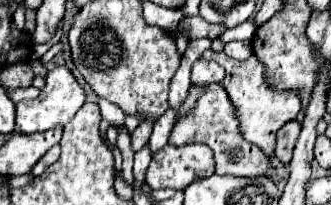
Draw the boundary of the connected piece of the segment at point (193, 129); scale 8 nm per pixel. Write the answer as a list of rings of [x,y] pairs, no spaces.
[[[209,84],[207,92],[201,96],[197,102],[197,108],[193,108],[191,114],[181,118],[171,136],[169,144],[173,146],[183,146],[189,142],[201,142],[207,144],[213,154],[215,154],[215,164],[217,164],[217,174],[231,174],[231,176],[261,176],[261,174],[271,174],[271,162],[269,156],[261,154],[261,150],[249,146],[237,134],[237,118],[233,118],[233,106],[229,106],[229,96],[225,94],[221,84]]]

